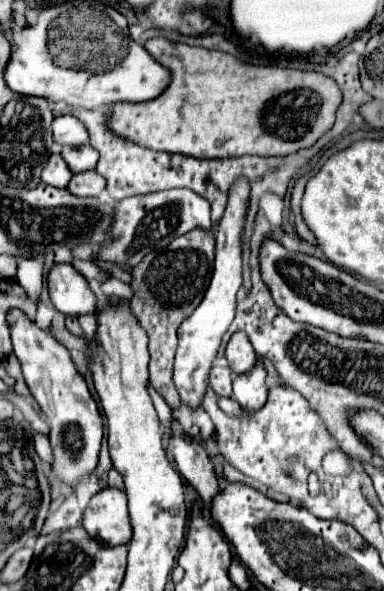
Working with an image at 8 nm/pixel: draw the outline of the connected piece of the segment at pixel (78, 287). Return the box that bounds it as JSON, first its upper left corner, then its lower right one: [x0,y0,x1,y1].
[48,265,96,317]

